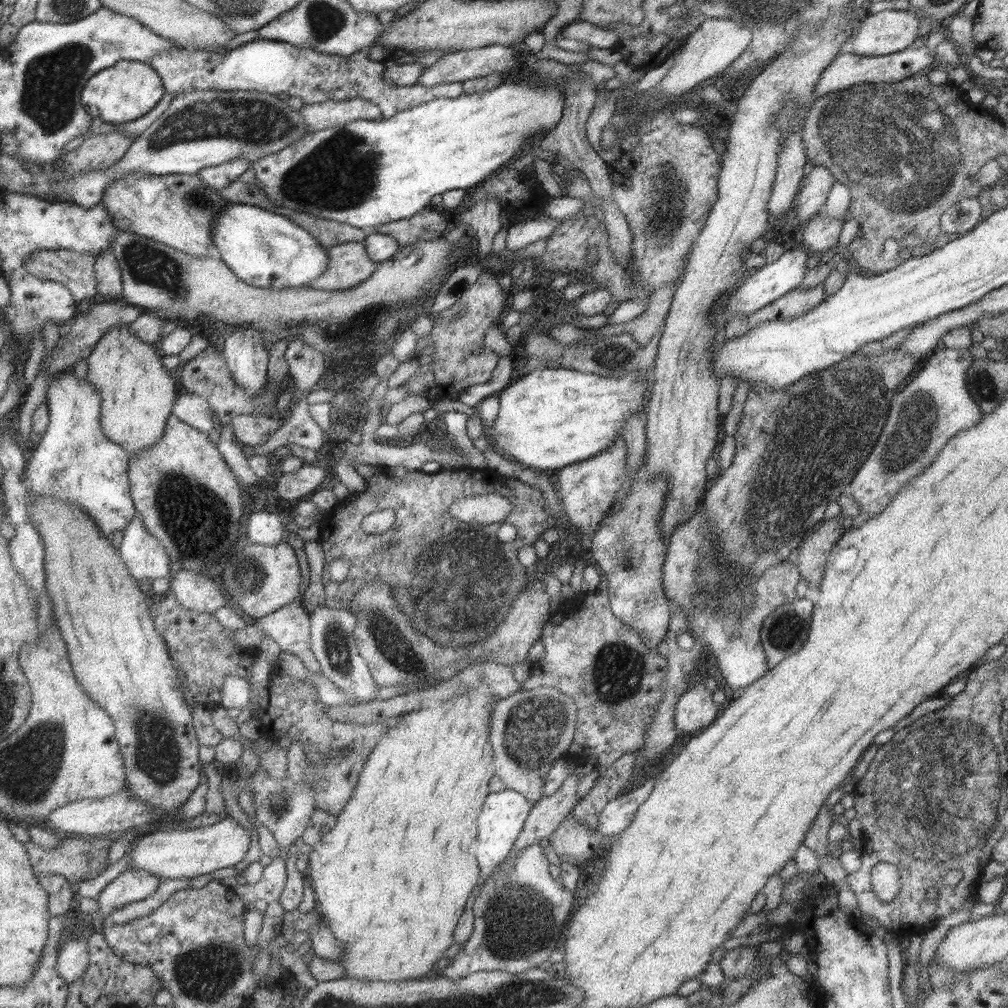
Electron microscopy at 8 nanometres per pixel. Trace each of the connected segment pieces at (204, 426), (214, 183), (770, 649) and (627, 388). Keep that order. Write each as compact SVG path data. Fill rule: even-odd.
M187 391L177 396L170 414L205 434L208 434L217 424L205 398Z
M235 159L218 166L200 168L196 175L205 186L215 191L220 191L230 182L239 178L241 173L244 173L251 166L252 164L249 161L245 161L245 159Z
M796 598L793 602L777 606L763 620L760 642L767 670L803 646L809 633L813 608L811 600Z
M537 366L497 393L500 410L485 434L498 453L514 458L523 468L545 471L587 460L620 435L627 417L645 414L647 398L642 392L649 389L647 376L649 372L634 372L623 378L605 378L569 368Z

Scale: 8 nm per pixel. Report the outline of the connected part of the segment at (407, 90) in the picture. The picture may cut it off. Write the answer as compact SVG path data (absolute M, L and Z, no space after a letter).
M256 38L225 54L192 47L157 52L147 64L157 72L164 91L171 98L199 90L257 91L275 96L285 92L300 98L304 104L363 98L380 108L381 119L434 99L457 98L462 94L462 84L459 83L439 87L389 86L381 79L385 61L372 62L368 51L363 48L351 56L327 56L311 48L301 49L280 41Z

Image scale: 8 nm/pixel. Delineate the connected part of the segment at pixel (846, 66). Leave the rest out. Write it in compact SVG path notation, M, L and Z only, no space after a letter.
M926 36L918 37L915 42L911 42L907 48L899 50L893 54L885 56L857 56L853 54L839 54L831 60L831 65L827 66L815 85L813 97L821 98L831 92L845 91L847 88L864 83L885 83L899 82L903 78L908 78L915 72L926 71L926 68L933 63L933 56L925 48Z

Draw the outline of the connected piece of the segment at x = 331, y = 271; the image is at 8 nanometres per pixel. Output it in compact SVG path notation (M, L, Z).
M348 242L326 247L328 258L323 272L310 280L306 287L319 291L347 291L367 280L377 268L364 251L364 243Z

